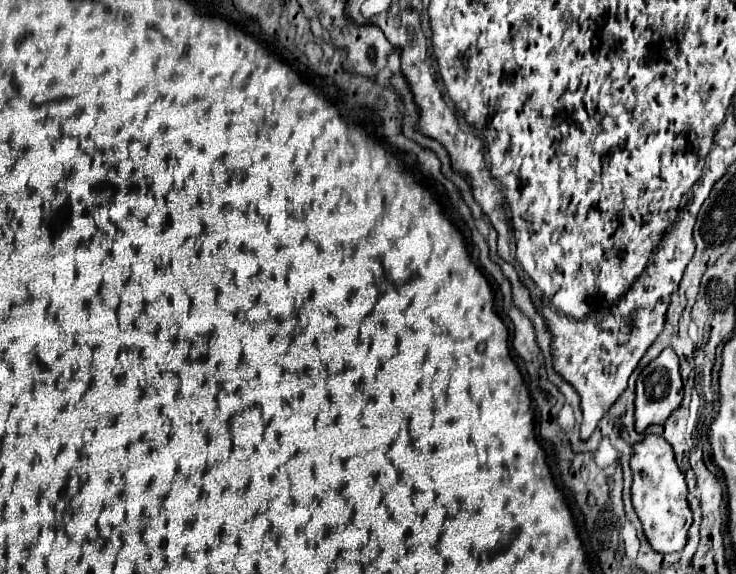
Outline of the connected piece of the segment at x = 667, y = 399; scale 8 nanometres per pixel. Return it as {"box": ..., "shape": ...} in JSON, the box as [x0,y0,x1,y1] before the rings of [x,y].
{"box":[635,348,683,432],"shape":[[[673,348],[663,350],[651,364],[647,364],[637,378],[635,392],[635,430],[643,432],[651,424],[663,424],[683,400],[683,380],[679,374],[679,358]]]}

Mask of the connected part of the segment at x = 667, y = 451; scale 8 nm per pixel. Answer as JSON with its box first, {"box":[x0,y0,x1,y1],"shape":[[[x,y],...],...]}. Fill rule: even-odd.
{"box":[629,434,693,554],"shape":[[[649,434],[633,446],[629,464],[633,472],[633,484],[631,484],[633,508],[643,524],[643,530],[651,548],[661,554],[679,552],[685,546],[687,532],[693,520],[691,520],[691,510],[687,502],[685,476],[675,462],[673,446],[663,436]]]}

